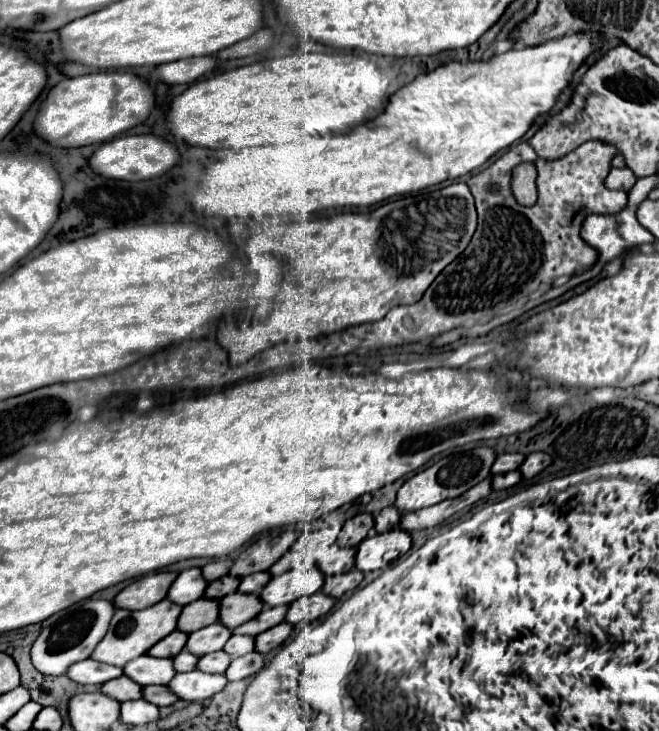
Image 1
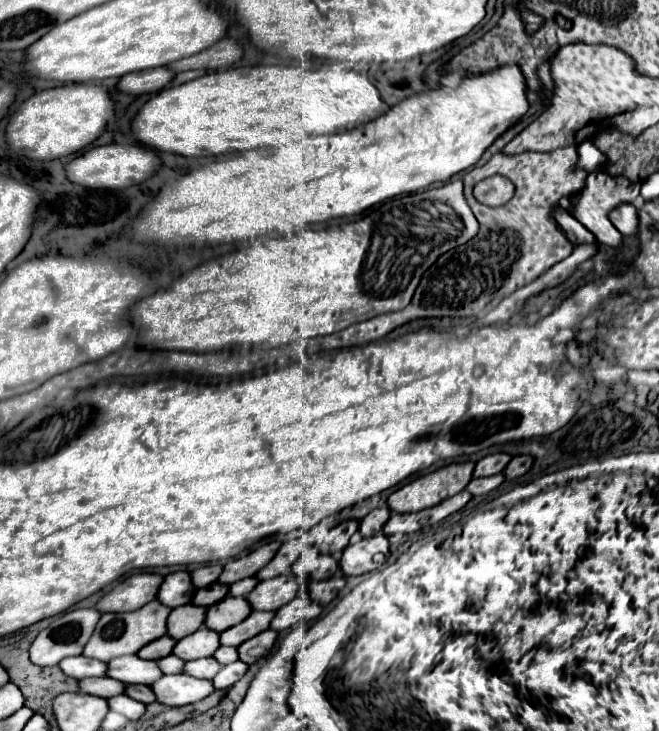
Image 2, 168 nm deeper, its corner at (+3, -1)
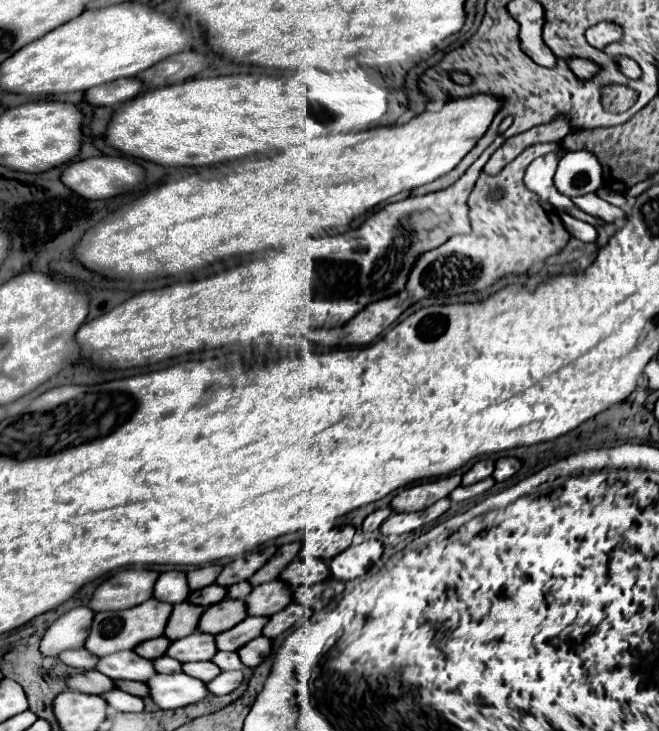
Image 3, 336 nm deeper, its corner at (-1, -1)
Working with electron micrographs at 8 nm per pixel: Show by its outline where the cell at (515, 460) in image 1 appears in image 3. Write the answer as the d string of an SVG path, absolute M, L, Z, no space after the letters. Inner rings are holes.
M490 458L478 460L470 470L464 472L462 486L470 486L470 484L476 484L476 482L492 476L492 470L494 470L494 460L490 460Z

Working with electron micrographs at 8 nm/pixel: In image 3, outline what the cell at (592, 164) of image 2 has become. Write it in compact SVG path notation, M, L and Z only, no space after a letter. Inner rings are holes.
M588 150L566 152L554 174L554 186L568 198L598 192L602 188L602 166Z

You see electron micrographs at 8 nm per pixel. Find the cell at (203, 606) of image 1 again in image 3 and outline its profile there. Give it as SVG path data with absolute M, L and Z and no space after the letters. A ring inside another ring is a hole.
M190 602L174 604L174 610L172 610L170 620L166 624L166 630L164 630L164 636L170 638L170 640L178 640L178 638L192 634L198 626L202 612L204 612L202 606L196 606L196 604L190 604Z

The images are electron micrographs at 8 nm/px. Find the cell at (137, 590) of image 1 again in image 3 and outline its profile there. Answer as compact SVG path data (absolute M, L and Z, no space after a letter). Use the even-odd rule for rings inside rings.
M146 568L120 570L94 590L88 606L94 612L132 608L152 598L156 578L158 572Z

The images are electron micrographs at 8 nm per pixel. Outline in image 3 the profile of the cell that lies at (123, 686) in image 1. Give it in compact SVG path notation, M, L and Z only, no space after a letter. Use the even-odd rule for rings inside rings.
M92 670L92 672L82 672L82 674L74 674L74 676L68 676L66 678L66 686L70 690L76 690L76 692L88 692L88 694L104 694L108 690L114 688L114 682L100 674L98 670Z

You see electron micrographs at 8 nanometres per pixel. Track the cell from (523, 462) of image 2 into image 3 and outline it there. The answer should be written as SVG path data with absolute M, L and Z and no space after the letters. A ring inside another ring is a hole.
M504 456L504 458L498 458L496 460L496 468L492 472L492 478L496 482L504 482L508 480L510 476L514 476L518 470L520 470L522 462L518 458L510 458L510 456Z

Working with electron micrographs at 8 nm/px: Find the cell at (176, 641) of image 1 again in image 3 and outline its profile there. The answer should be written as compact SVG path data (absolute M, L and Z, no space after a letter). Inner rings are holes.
M160 636L160 638L152 638L148 642L140 642L140 646L136 646L134 652L138 656L146 658L146 660L156 660L156 658L160 658L160 656L166 654L168 646L170 646L170 640L164 638L164 636Z

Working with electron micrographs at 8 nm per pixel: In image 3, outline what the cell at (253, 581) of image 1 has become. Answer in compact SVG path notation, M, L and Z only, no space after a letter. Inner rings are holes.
M238 582L238 584L232 584L228 588L228 598L238 598L238 600L244 600L248 594L250 594L252 586L250 582Z

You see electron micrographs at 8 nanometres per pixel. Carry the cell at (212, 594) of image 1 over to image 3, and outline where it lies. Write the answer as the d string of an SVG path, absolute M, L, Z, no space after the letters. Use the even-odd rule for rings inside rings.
M214 584L214 586L206 586L204 590L194 590L194 592L190 592L188 602L206 608L206 606L212 606L212 604L220 602L224 596L226 596L226 588Z

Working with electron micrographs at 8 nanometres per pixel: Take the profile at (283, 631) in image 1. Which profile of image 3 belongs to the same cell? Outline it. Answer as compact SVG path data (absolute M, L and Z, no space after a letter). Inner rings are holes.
M264 636L254 638L252 642L248 642L246 646L242 646L238 650L238 656L240 656L242 664L250 666L250 668L256 668L270 654L272 654L272 642L268 638L264 638Z

